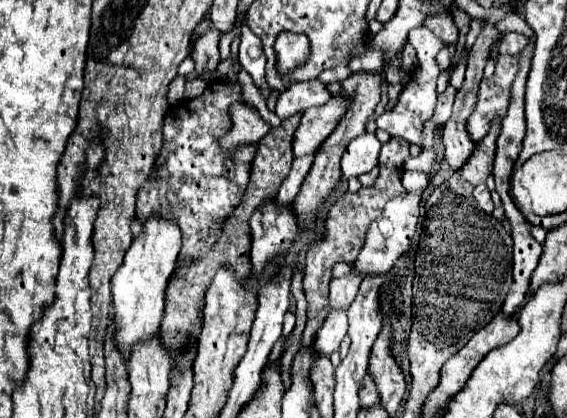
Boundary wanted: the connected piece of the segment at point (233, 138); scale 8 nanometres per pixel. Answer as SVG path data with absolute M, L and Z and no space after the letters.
M235 102L229 108L231 128L219 138L219 146L225 152L239 152L243 146L257 144L267 132L269 124L259 116L255 106L247 106L245 102Z

